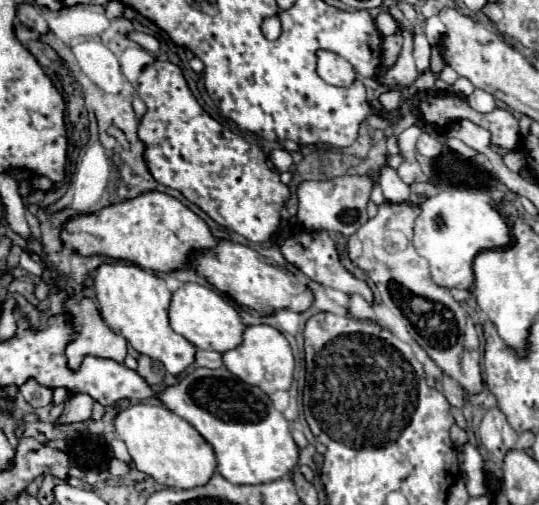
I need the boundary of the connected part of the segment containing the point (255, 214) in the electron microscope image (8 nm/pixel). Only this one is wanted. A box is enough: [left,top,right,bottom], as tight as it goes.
[137,62,291,242]

